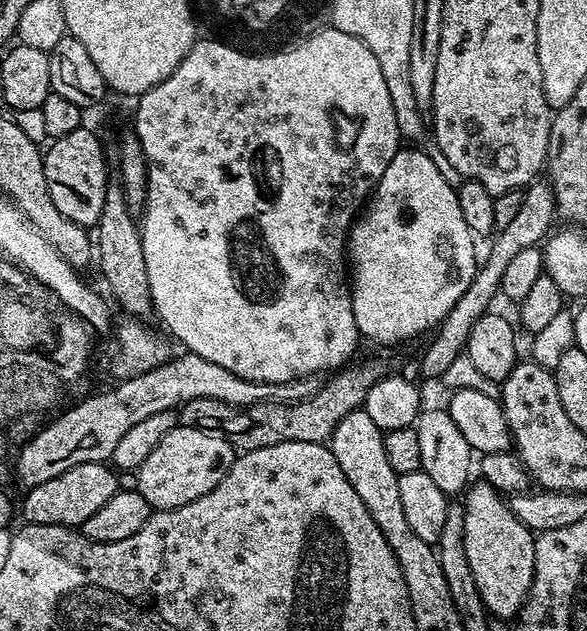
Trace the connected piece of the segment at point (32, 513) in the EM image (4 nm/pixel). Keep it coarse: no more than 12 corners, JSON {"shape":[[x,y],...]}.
{"shape":[[105,462],[23,494],[30,525],[83,527],[116,494]]}

